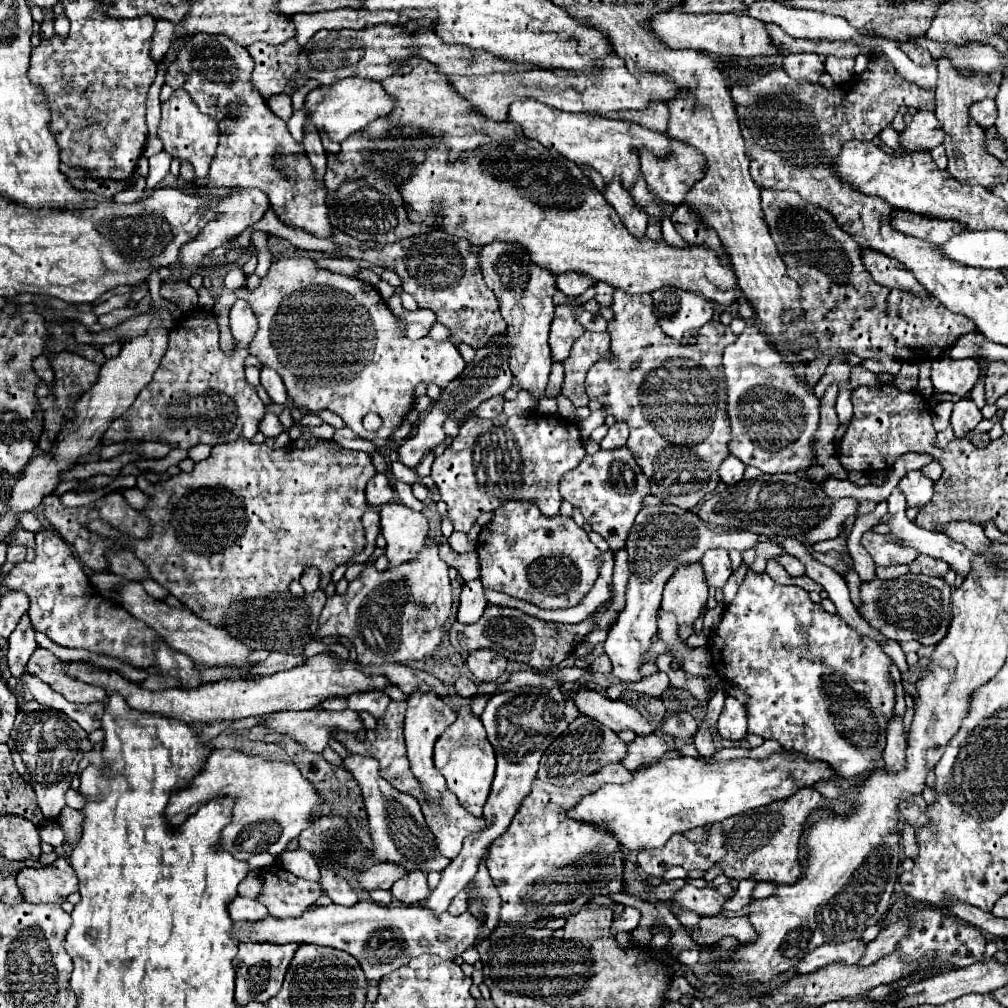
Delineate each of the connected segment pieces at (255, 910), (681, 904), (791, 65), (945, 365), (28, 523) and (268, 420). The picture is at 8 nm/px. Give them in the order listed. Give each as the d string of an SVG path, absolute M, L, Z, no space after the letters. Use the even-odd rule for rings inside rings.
M240 895L234 897L234 901L230 901L228 913L234 921L240 921L240 919L258 921L258 919L268 917L268 911L264 909L264 905L260 901L250 899L250 897L240 897Z
M684 885L676 895L674 895L674 907L676 909L688 909L698 913L700 917L710 917L716 915L724 901L728 901L726 895L720 895L716 889L706 887L706 889L696 889L692 885Z
M786 55L784 71L790 77L794 77L796 81L818 83L820 75L824 73L824 57L820 57L820 55Z
M942 357L932 361L932 385L938 393L952 393L964 397L976 385L980 367L974 359Z
M30 511L30 513L24 513L24 515L20 517L20 527L22 527L22 529L28 529L28 531L34 531L34 529L40 531L40 529L44 529L42 523L38 521L36 513L32 513L32 511Z
M266 413L264 419L260 421L260 431L266 435L266 437L278 437L284 429L278 421L278 417L274 413Z

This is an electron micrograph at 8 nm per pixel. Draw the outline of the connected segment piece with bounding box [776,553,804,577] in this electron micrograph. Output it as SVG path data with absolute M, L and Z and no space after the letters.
M778 555L776 557L776 561L792 575L792 577L800 577L800 575L804 575L804 565L796 559L796 557L790 557L790 555Z

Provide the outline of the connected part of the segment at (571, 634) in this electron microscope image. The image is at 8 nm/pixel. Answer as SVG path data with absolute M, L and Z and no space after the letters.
M488 605L478 623L472 623L472 625L450 623L448 637L450 637L452 647L458 653L474 653L478 649L492 649L494 653L504 655L508 661L526 663L536 671L548 671L550 667L556 667L560 661L564 661L570 653L574 653L576 645L580 645L592 629L594 629L592 617L588 617L586 621L578 625L558 625L558 623L540 621L518 609Z

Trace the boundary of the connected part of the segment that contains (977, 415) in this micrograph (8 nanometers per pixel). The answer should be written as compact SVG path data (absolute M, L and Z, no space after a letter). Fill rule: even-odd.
M964 397L958 403L954 403L950 425L956 439L962 439L968 431L974 431L980 421L982 421L982 413L972 399Z

